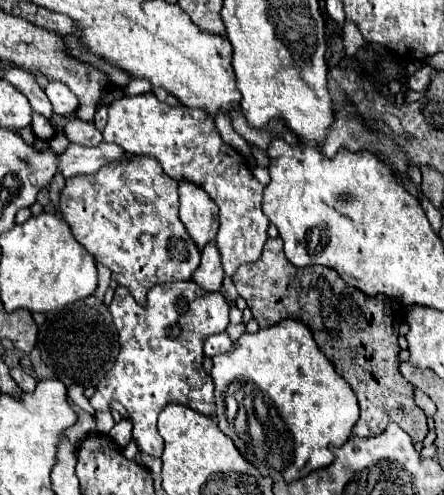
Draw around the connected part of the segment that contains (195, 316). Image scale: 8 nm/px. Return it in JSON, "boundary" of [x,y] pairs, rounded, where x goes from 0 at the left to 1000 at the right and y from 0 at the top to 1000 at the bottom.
{"boundary":[[[437,566],[401,570],[401,574],[360,574],[360,582],[342,582],[333,590],[329,622],[320,622],[284,582],[266,578],[257,590],[257,606],[243,618],[248,634],[257,642],[257,655],[266,663],[270,679],[270,715],[252,739],[252,747],[234,760],[234,768],[216,780],[216,796],[203,804],[203,816],[212,828],[248,828],[248,812],[266,808],[288,840],[302,853],[302,889],[311,905],[338,921],[360,925],[365,921],[365,885],[351,869],[351,848],[365,824],[383,812],[423,820],[450,836],[477,840],[482,836],[482,772],[455,743],[455,695],[468,679],[495,675],[509,667],[518,642],[514,642],[514,610],[500,590],[468,590],[450,582]]]}

